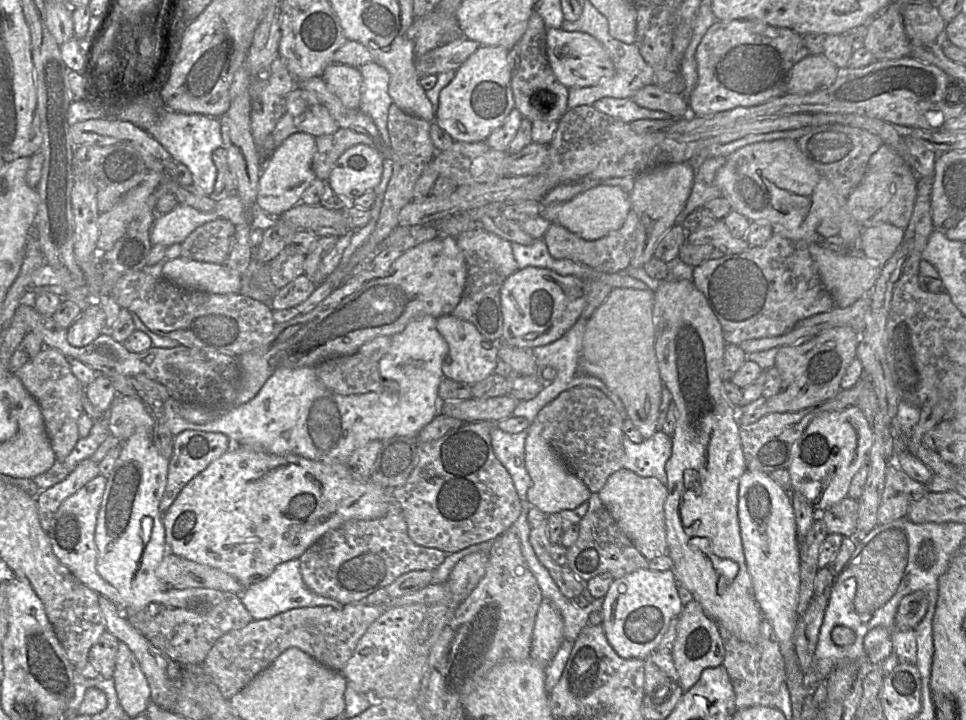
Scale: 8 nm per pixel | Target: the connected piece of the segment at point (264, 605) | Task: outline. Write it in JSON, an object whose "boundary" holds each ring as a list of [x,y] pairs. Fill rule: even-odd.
{"boundary":[[[292,559],[279,564],[265,580],[246,587],[245,591],[238,597],[253,620],[268,619],[294,608],[331,606],[340,609],[344,606],[332,598],[314,593],[305,585],[300,572],[299,559]]]}

